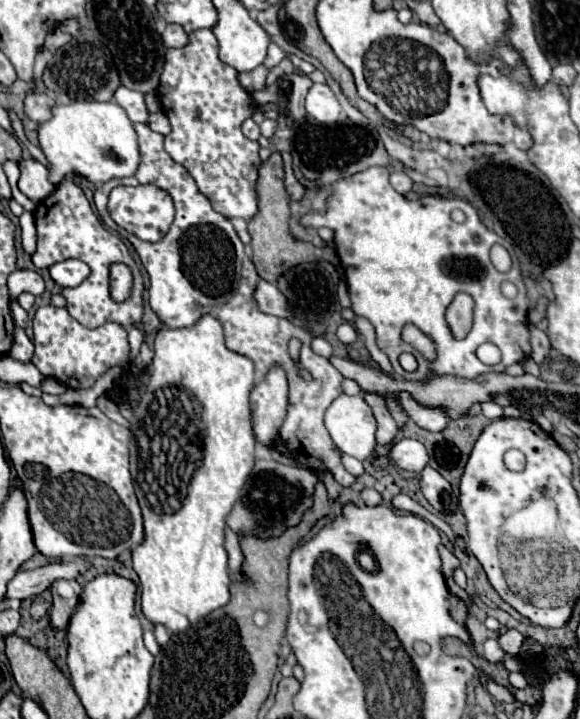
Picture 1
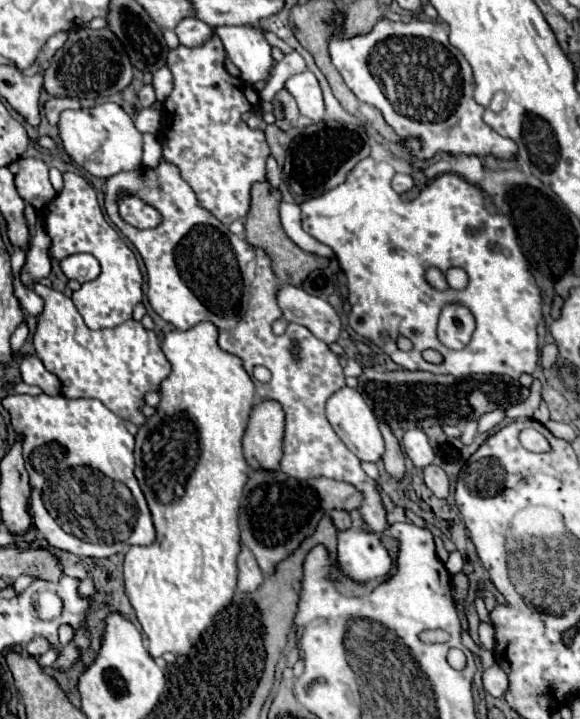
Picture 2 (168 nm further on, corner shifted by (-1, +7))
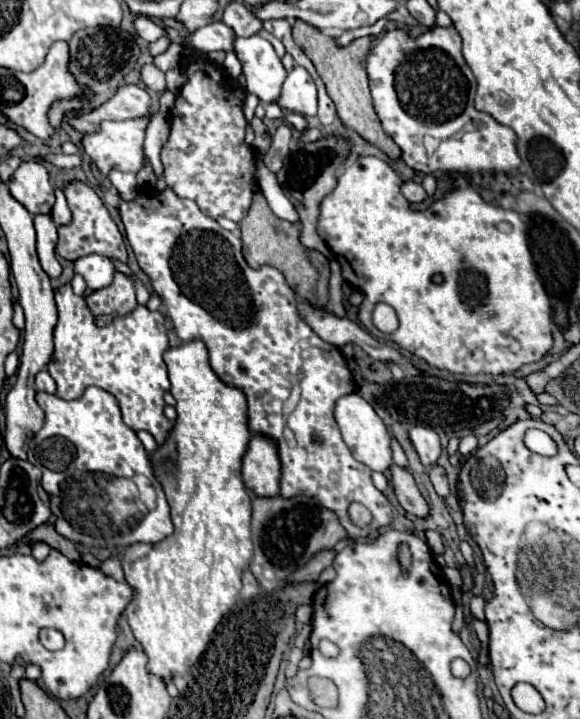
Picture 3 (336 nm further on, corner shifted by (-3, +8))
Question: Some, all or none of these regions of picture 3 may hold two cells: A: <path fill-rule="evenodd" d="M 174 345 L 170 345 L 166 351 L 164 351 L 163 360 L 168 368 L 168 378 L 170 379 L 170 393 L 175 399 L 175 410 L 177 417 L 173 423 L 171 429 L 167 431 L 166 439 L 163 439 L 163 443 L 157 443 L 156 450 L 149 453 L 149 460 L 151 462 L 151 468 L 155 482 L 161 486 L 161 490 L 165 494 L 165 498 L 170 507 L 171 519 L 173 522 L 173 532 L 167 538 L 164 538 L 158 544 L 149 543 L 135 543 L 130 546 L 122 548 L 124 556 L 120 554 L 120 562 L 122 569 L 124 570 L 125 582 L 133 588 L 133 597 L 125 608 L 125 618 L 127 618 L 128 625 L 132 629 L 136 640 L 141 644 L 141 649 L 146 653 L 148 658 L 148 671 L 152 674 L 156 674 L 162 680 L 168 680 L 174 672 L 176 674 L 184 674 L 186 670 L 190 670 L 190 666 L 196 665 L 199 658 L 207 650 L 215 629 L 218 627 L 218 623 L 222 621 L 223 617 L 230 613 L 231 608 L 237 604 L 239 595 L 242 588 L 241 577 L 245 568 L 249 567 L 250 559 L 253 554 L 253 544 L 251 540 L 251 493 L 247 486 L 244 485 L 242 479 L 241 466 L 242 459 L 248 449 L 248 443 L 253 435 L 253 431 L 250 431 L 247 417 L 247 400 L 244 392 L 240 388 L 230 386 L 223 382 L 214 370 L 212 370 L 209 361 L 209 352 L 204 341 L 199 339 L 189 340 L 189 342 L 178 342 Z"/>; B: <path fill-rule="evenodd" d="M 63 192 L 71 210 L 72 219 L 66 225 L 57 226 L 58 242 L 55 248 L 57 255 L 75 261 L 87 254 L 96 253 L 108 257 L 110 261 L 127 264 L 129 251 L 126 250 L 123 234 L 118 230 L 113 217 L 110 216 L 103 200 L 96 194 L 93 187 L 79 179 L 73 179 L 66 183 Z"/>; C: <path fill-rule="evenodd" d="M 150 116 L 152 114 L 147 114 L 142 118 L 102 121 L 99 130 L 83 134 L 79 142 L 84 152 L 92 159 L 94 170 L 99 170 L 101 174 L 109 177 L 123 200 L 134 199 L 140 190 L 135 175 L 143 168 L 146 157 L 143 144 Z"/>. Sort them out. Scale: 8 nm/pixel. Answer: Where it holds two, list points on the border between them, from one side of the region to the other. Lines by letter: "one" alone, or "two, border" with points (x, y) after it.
A: one
B: one
C: two, border (106, 174), (112, 169), (119, 169), (131, 172), (134, 175)

